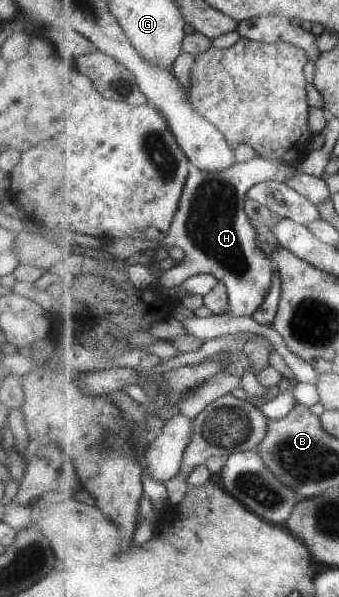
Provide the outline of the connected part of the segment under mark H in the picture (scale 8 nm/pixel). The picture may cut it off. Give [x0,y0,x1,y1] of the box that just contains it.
[160,155,298,317]

